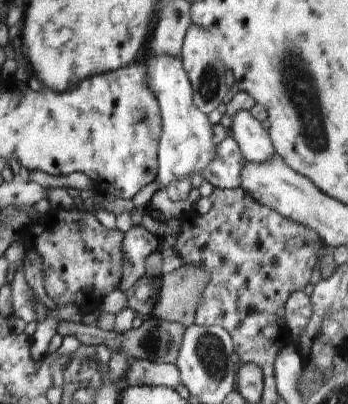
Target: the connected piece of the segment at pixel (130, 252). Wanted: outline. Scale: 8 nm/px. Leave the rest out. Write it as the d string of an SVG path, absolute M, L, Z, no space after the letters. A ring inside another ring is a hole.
M134 224L124 235L122 243L122 261L124 273L120 281L120 290L128 291L138 279L145 275L144 260L160 246L160 239L140 224Z

